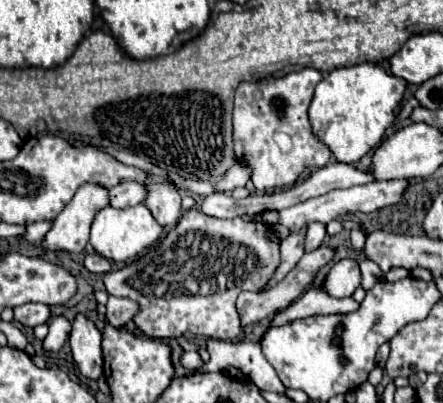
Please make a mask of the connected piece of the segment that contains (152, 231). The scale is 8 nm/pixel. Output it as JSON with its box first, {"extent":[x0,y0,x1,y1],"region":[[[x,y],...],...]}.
{"extent":[90,205,162,261],"region":[[[134,205],[126,209],[114,209],[114,207],[104,207],[96,213],[94,223],[92,223],[92,233],[90,233],[90,243],[94,251],[110,261],[128,261],[152,247],[160,239],[162,227],[156,223],[152,213],[148,211],[146,205]]]}

